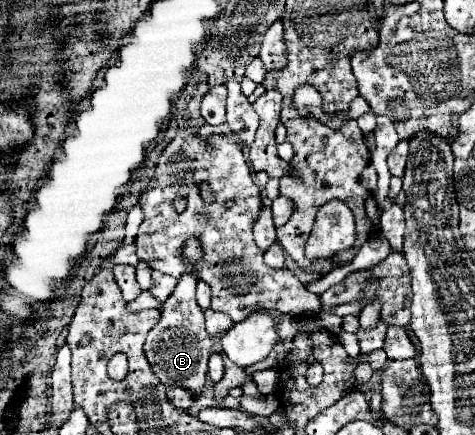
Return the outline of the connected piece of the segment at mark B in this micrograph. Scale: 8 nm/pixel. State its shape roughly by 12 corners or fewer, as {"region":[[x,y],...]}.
{"region":[[183,275],[149,331],[145,357],[163,385],[199,395],[211,335]]}

